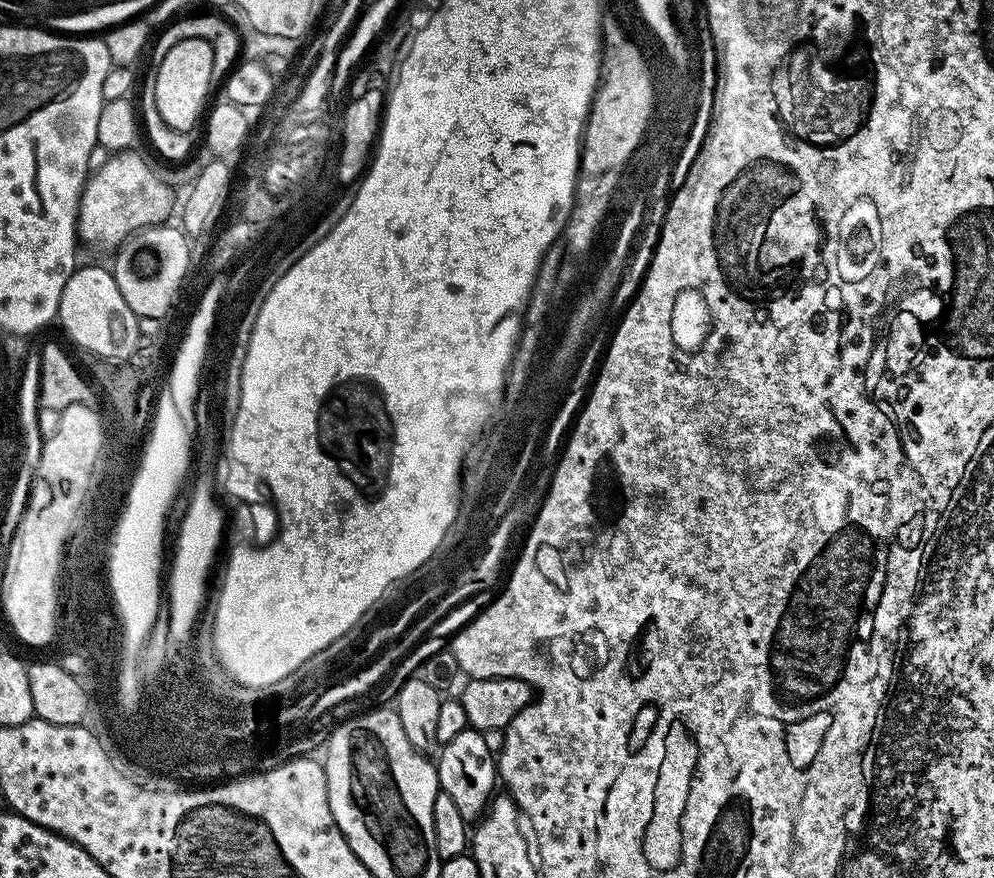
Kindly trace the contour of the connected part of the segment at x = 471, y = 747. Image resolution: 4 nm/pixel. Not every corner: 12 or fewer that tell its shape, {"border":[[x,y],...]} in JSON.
{"border":[[467,726],[439,749],[440,791],[469,822],[498,788],[485,733]]}

